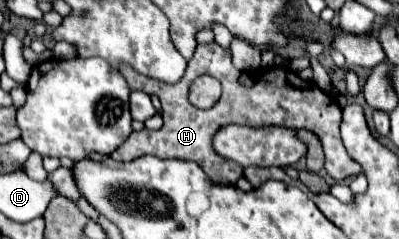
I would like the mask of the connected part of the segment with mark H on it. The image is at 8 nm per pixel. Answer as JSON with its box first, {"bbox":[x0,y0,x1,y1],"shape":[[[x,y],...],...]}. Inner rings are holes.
{"bbox":[111,43,361,183],"shape":[[[211,43],[211,45],[197,45],[195,55],[187,63],[185,75],[173,85],[161,83],[157,79],[149,79],[145,75],[139,75],[127,63],[121,63],[119,71],[127,79],[131,89],[139,89],[139,91],[145,91],[145,93],[151,93],[151,95],[155,93],[159,97],[159,101],[163,105],[161,115],[163,115],[165,127],[161,127],[159,131],[143,129],[139,133],[131,133],[113,151],[111,157],[115,161],[135,161],[143,155],[153,155],[153,157],[163,157],[163,159],[185,159],[185,161],[195,161],[213,181],[237,183],[237,179],[241,177],[243,167],[239,167],[239,163],[235,163],[231,159],[225,159],[225,157],[217,155],[215,149],[213,149],[213,135],[221,127],[237,123],[237,125],[249,125],[249,127],[261,127],[263,125],[263,127],[307,129],[307,131],[311,131],[319,137],[319,141],[323,145],[323,151],[325,151],[325,169],[335,181],[343,181],[347,177],[355,177],[355,175],[361,173],[361,165],[355,163],[347,155],[347,151],[341,143],[341,135],[339,135],[341,107],[337,105],[337,101],[323,95],[321,89],[313,83],[309,85],[309,91],[297,87],[295,81],[293,81],[297,77],[285,67],[265,69],[261,79],[257,79],[255,87],[245,89],[237,81],[239,71],[231,63],[231,53],[223,47],[219,47],[217,43]],[[199,75],[211,75],[211,77],[219,79],[221,85],[223,85],[221,99],[209,111],[199,111],[187,99],[187,89],[191,85],[191,79],[197,79]]]}

